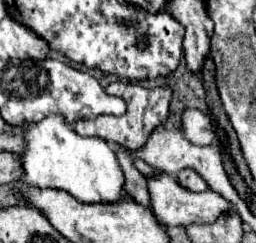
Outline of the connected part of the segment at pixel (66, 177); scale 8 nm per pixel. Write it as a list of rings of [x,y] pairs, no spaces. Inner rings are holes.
[[[48,117],[40,123],[32,123],[26,125],[26,147],[24,151],[18,153],[22,167],[24,167],[24,175],[22,181],[32,183],[36,187],[56,187],[62,189],[66,193],[70,193],[74,199],[84,201],[84,203],[112,203],[112,201],[120,201],[124,197],[124,173],[122,167],[118,165],[118,157],[116,153],[110,149],[110,145],[100,139],[100,137],[82,137],[78,133],[74,133],[68,123],[64,121],[64,117]]]

